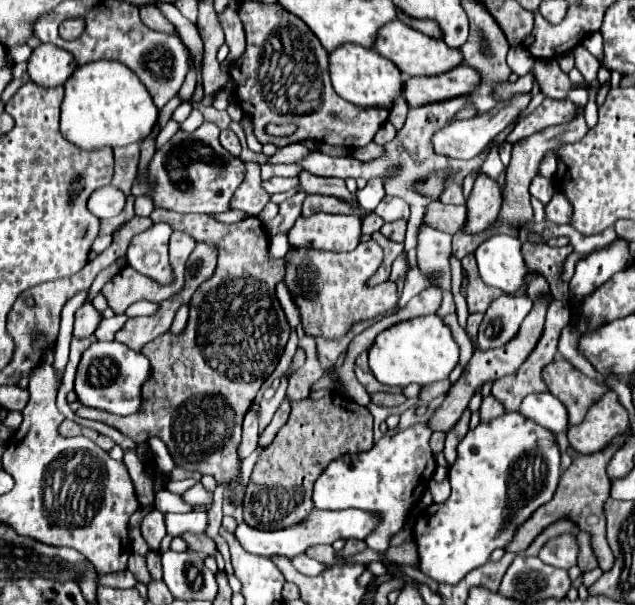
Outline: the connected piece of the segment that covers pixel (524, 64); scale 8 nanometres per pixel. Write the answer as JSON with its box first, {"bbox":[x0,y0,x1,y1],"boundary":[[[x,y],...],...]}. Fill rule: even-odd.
{"bbox":[508,46,534,76],"boundary":[[[522,46],[510,48],[510,52],[508,52],[508,66],[510,66],[510,70],[514,74],[518,74],[518,76],[528,74],[532,70],[532,64],[534,64],[534,58],[532,58],[532,54],[526,48],[522,48]]]}

